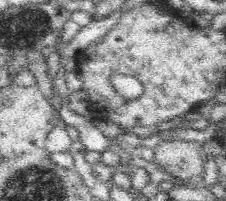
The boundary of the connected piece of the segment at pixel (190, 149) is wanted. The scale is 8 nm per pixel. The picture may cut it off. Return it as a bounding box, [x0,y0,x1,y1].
[154,140,207,182]

